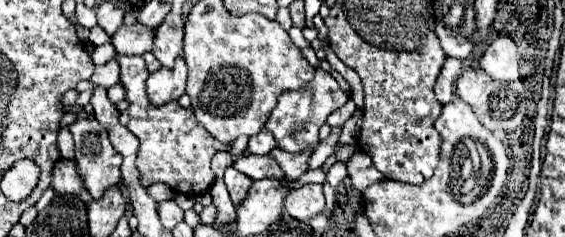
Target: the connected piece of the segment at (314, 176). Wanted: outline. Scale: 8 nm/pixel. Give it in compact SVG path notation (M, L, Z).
M321 169L309 170L298 180L287 180L282 179L282 186L288 186L288 188L300 188L305 184L309 183L319 183L323 184L326 180L326 173Z

